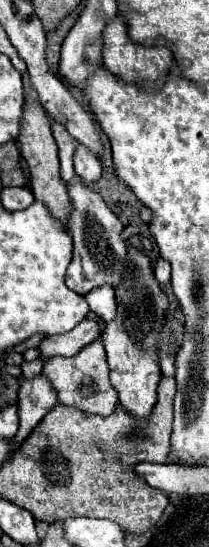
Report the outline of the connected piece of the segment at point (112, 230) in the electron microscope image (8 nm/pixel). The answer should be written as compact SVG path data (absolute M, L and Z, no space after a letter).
M82 181L68 183L72 213L68 215L68 233L74 239L74 259L66 273L66 287L78 295L86 295L100 285L116 285L126 271L126 241L120 239L122 223L104 203L104 199Z

